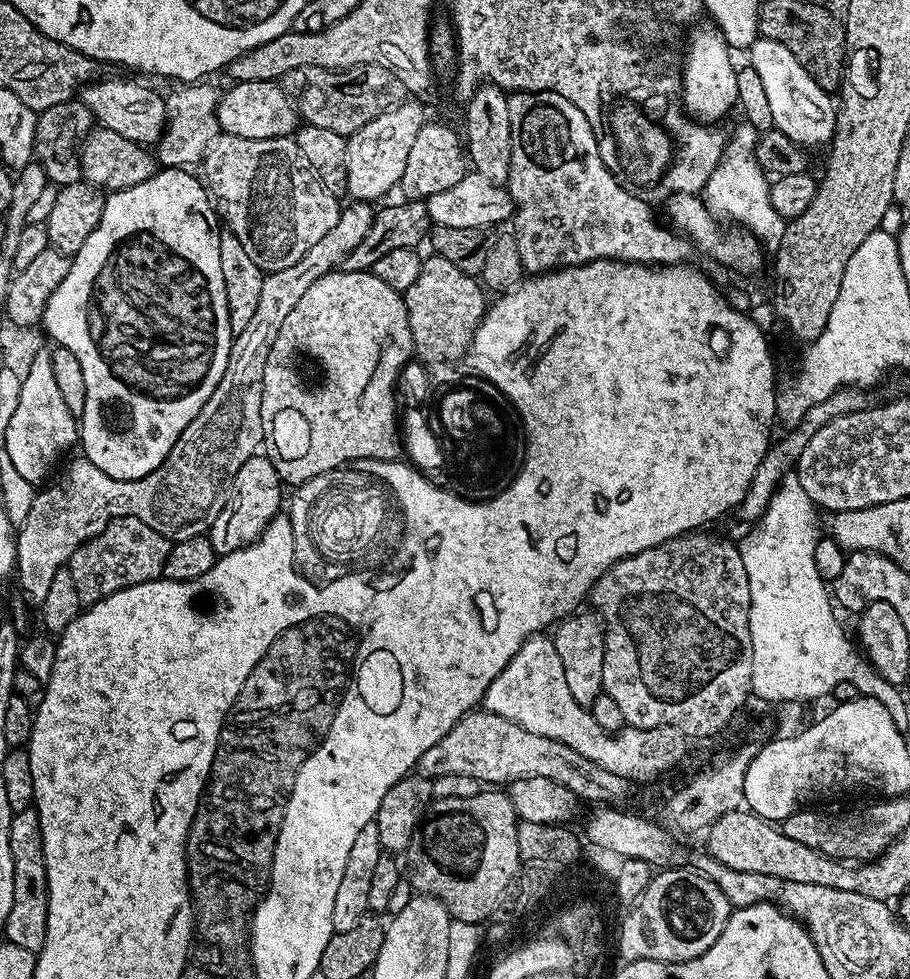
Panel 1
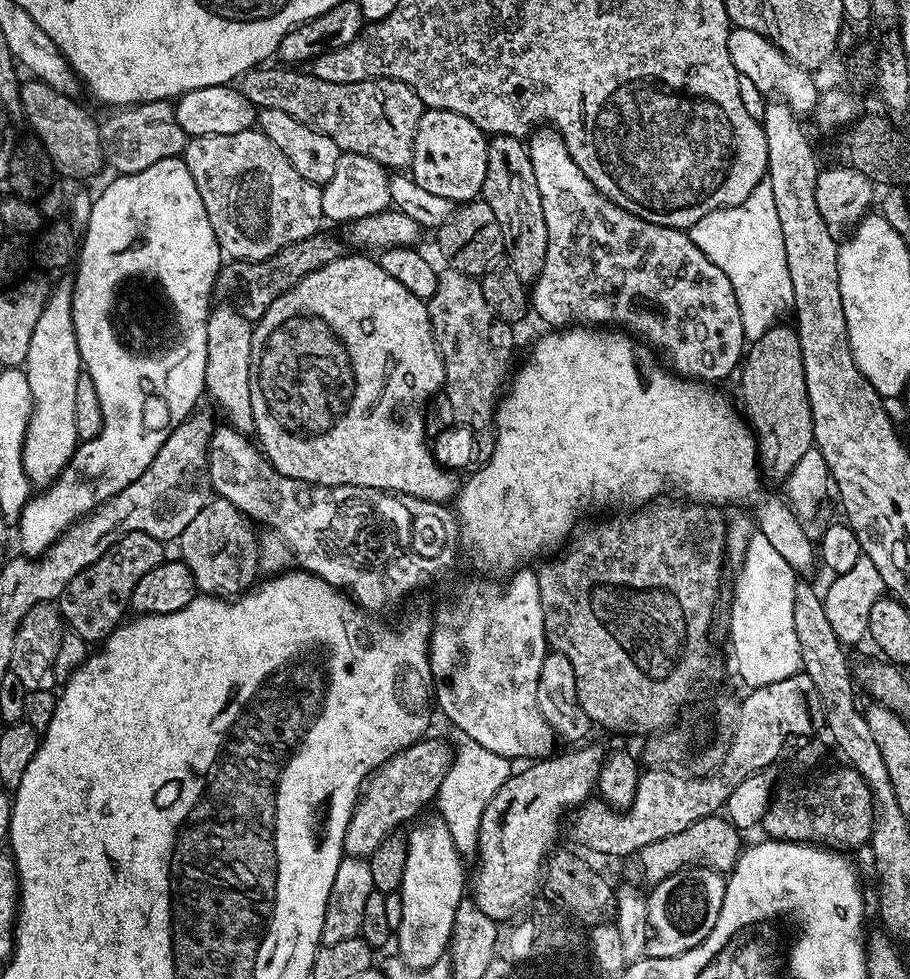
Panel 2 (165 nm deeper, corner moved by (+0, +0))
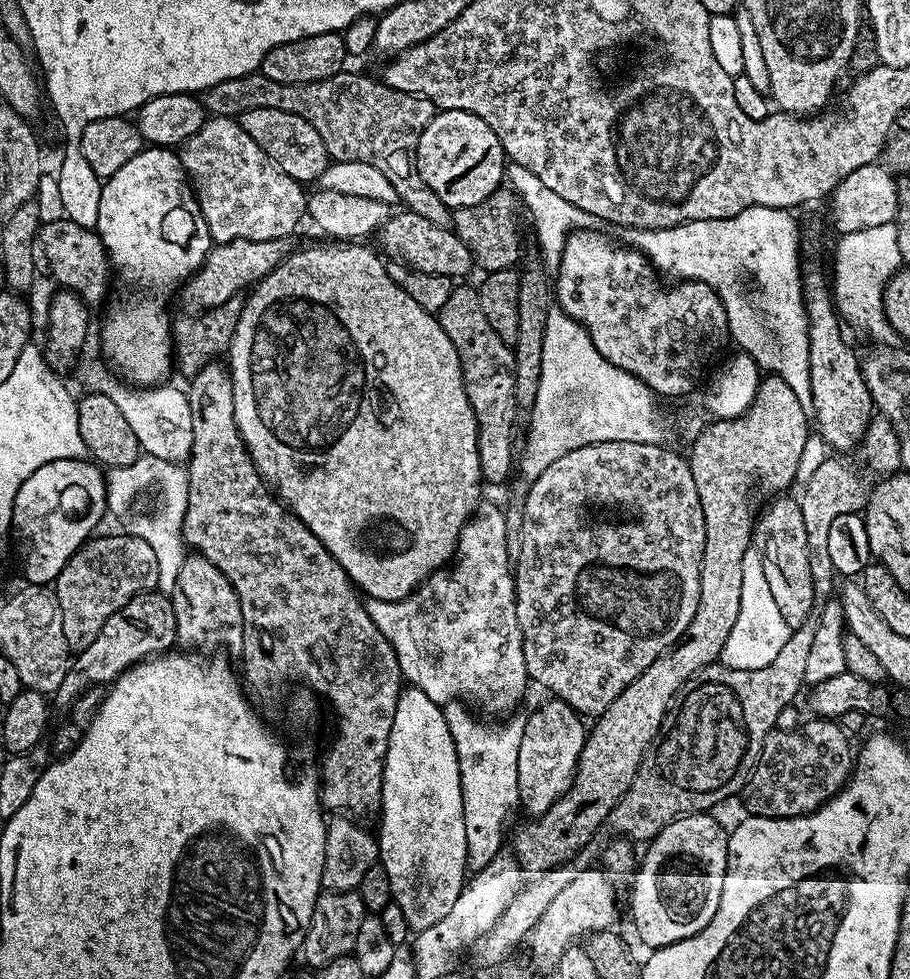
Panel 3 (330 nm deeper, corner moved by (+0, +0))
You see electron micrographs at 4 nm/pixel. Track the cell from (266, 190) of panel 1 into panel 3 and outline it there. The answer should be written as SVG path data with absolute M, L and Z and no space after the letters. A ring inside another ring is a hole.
M230 116L205 119L203 126L179 145L178 155L206 218L213 245L292 236L300 219L305 219L308 206L305 185L266 158L258 142L242 130L239 119Z

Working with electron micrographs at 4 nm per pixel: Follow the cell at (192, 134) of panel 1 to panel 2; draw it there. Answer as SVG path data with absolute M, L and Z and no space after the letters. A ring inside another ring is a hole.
M155 100L144 104L133 104L121 107L108 121L100 124L100 137L104 146L104 157L107 167L113 168L113 173L129 176L138 174L138 170L146 170L146 166L154 166L154 162L162 162L162 158L180 156L187 146L190 137L178 126L176 109L169 101Z

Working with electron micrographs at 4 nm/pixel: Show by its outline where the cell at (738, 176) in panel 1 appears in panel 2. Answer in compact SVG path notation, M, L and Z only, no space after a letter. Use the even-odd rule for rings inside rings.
M767 178L760 180L750 196L738 206L717 208L716 211L706 214L698 222L694 222L692 228L687 229L689 238L730 278L730 286L734 286L736 301L742 314L744 323L744 339L751 342L762 338L762 334L768 328L777 323L780 311L789 307L792 298L792 287L790 286L790 270L786 266L785 238L782 234L782 226L779 225L778 210L775 209L774 190L771 189Z

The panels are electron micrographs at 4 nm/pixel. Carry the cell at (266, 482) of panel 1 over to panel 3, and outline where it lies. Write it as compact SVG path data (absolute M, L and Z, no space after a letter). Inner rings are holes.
M199 554L185 555L182 570L178 570L178 582L170 594L170 599L174 610L174 618L176 619L176 639L182 644L185 639L183 644L185 649L195 649L195 644L200 648L216 648L220 644L220 640L216 636L239 637L246 627L242 618L240 599L234 590L234 586L230 586L226 574L222 574L222 570L218 570L218 566L214 566L206 557Z

